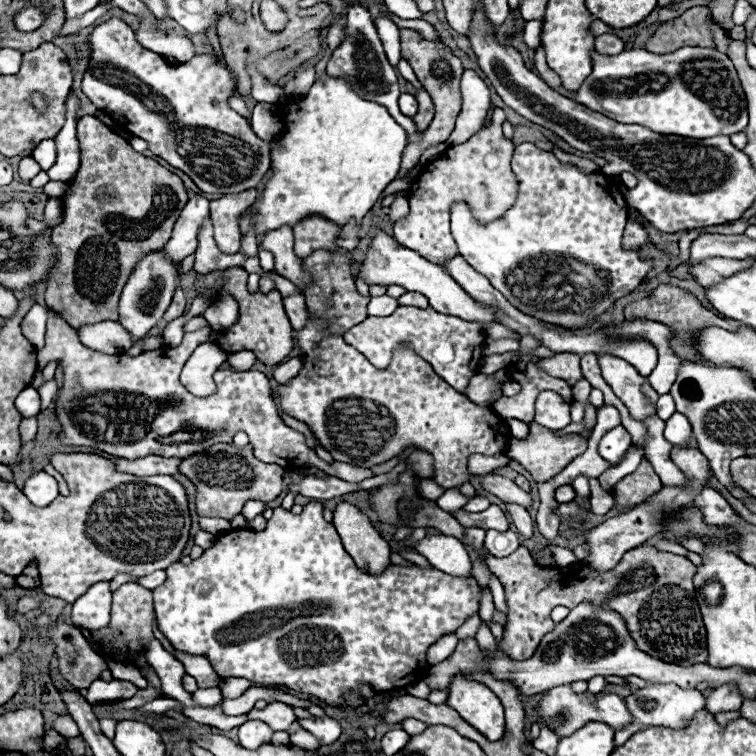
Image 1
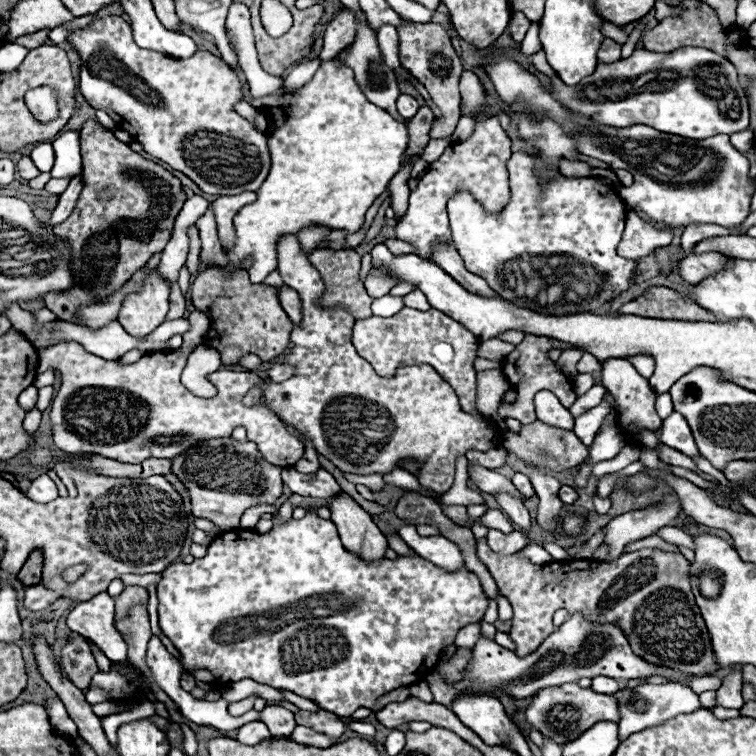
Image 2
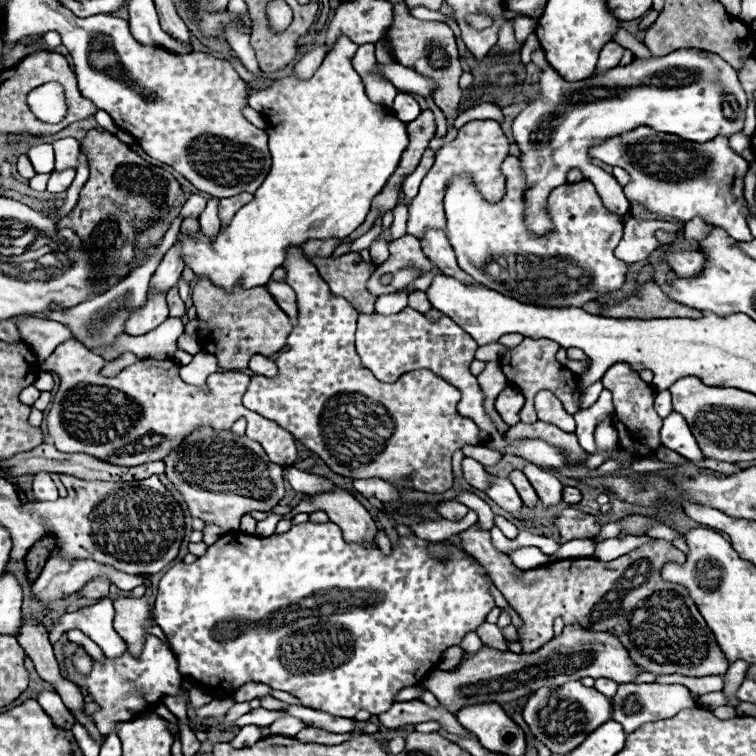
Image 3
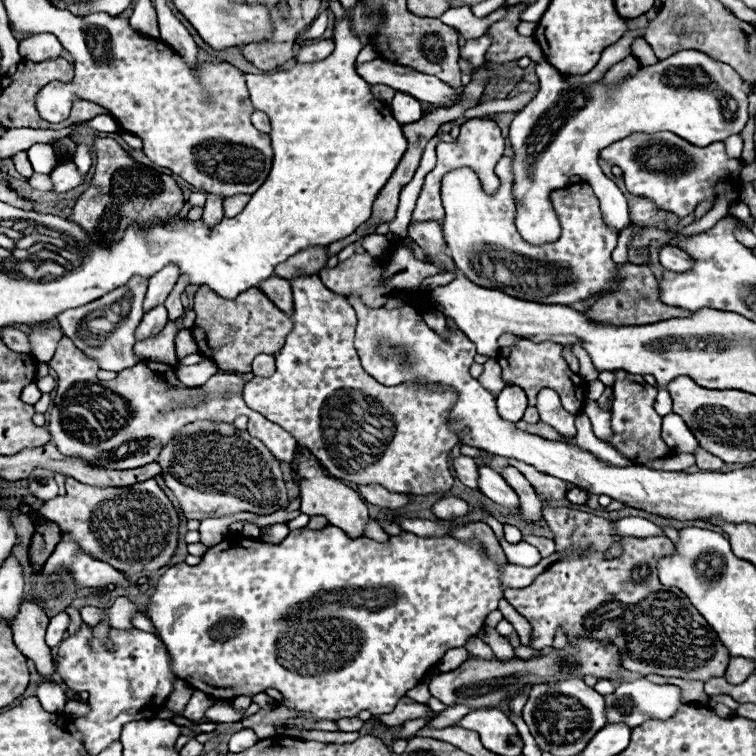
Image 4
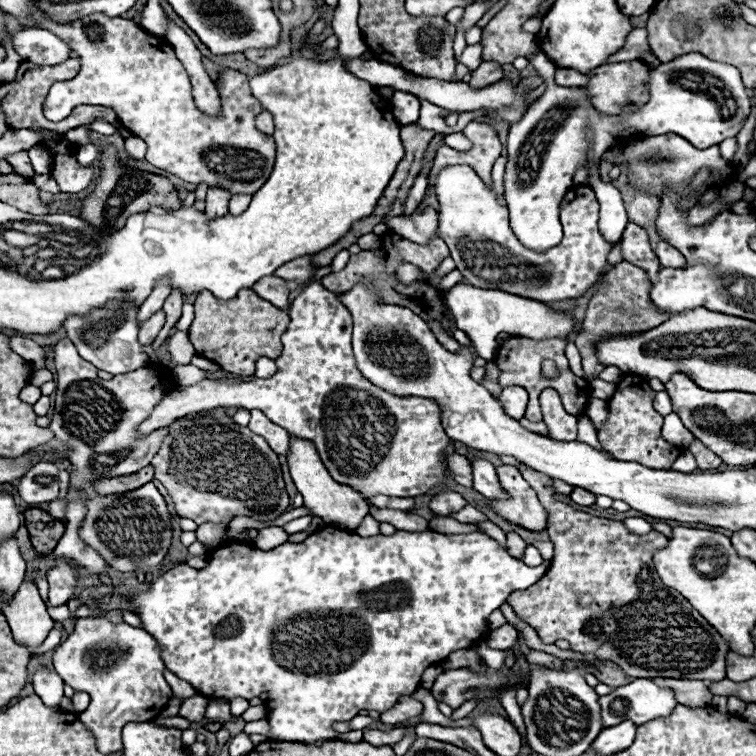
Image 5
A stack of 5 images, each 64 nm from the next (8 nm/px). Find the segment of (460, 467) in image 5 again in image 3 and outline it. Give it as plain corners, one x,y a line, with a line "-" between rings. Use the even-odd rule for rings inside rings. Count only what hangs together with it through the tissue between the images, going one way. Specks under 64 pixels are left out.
464,458
462,460
462,472
464,472
464,480
470,486
474,486
478,490
488,490
490,488
490,476
492,474
486,472
486,468
480,462
476,462
472,458

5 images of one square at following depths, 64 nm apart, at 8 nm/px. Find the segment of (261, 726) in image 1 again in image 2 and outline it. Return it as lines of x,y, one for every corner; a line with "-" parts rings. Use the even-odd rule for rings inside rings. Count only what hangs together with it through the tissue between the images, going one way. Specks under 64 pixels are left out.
248,722
242,728
238,728
238,742
244,746
256,746
262,740
270,738
270,730
264,722

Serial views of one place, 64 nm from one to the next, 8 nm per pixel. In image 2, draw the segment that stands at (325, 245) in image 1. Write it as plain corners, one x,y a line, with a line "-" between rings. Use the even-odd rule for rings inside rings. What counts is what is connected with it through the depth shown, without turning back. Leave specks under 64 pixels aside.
306,226
298,232
298,242
300,242
300,248
302,252
310,254
314,248
318,248
330,234
332,230
326,228
326,226

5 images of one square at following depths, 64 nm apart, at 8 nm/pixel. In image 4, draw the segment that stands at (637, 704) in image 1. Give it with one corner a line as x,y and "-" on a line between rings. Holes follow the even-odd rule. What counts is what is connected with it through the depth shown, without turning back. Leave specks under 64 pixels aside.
638,678
634,682
624,682
616,688
614,694
604,696
606,698
606,710
608,710
608,722
624,722
630,728
640,726
642,722
650,718
666,720
678,712
682,702
682,690
672,684
652,684
644,678

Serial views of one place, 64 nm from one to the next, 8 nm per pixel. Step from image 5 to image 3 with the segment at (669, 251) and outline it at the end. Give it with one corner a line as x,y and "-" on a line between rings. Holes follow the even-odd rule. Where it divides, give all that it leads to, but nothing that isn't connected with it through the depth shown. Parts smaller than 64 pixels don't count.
674,252
666,256
666,262
680,278
696,278
706,266
706,256
702,252

